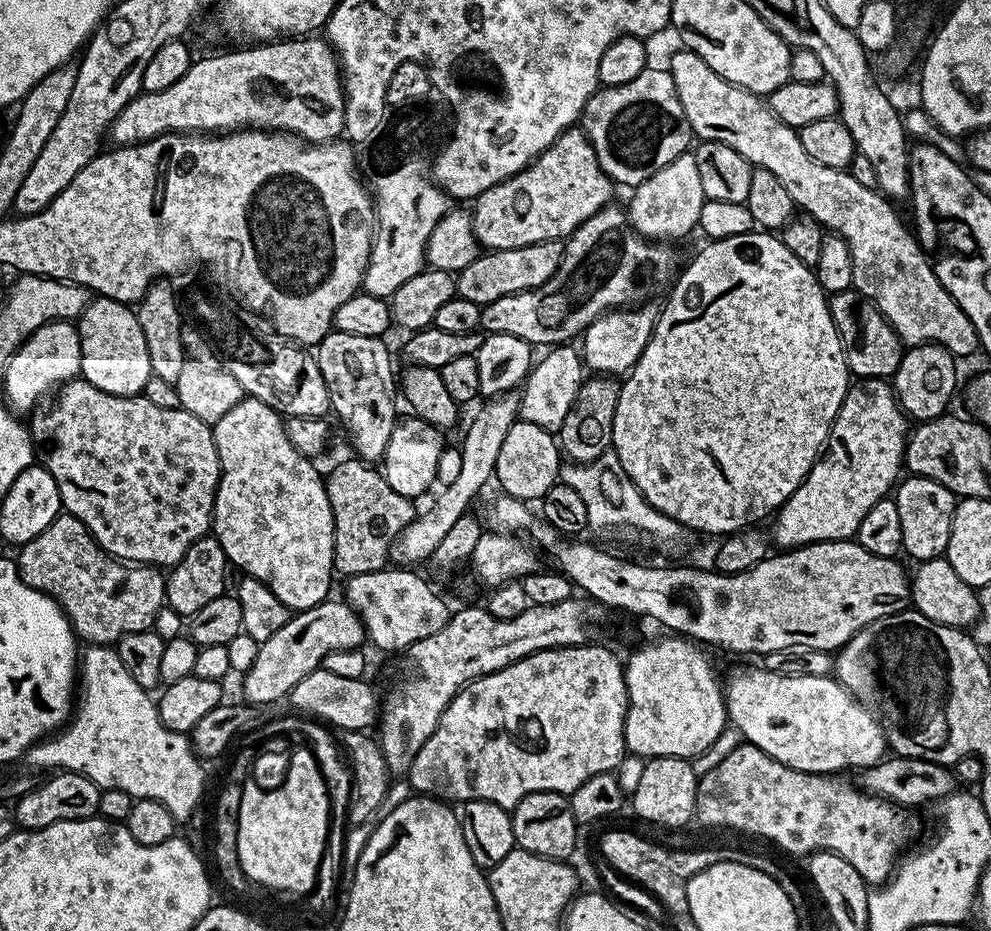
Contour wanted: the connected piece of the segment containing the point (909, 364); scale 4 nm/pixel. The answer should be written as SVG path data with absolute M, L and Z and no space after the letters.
M914 344L905 351L898 370L890 377L892 391L904 415L916 422L933 420L949 411L948 403L956 392L957 357L941 344Z

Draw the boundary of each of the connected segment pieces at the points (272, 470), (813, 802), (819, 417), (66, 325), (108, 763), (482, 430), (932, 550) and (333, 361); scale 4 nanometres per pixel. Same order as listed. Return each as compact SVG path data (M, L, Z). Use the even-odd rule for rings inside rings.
M245 398L238 402L225 416L219 418L212 428L212 437L220 459L220 485L216 491L216 501L212 511L211 531L222 546L222 550L228 555L229 565L236 567L237 564L241 568L239 570L241 573L253 576L255 580L260 580L272 591L274 598L278 598L278 602L282 602L290 610L304 612L307 608L318 606L323 600L329 599L331 592L328 591L332 588L332 576L334 577L332 566L332 559L334 558L334 514L330 506L326 480L323 475L319 476L316 473L317 465L308 457L298 454L298 450L290 442L285 417L266 402Z
M742 742L734 750L730 750L730 754L726 754L726 758L722 758L722 762L714 766L714 770L697 779L695 819L712 828L733 828L736 832L761 836L801 858L814 852L833 852L846 858L846 862L850 862L850 866L858 870L865 884L879 886L891 877L901 855L900 847L915 838L920 824L911 816L913 813L907 807L862 792L855 783L848 781L847 784L844 778L840 774L794 770L770 758L770 754L766 754L758 746Z
M753 230L737 234L734 238L722 238L705 243L705 248L689 262L680 277L675 277L664 308L659 309L656 325L652 331L642 358L627 373L620 386L618 406L614 410L611 451L618 454L622 470L638 486L638 490L662 514L674 518L685 528L696 532L739 532L760 522L763 516L771 517L798 490L798 486L808 471L816 463L822 449L828 443L832 423L836 421L844 395L850 387L848 363L844 357L844 347L838 338L838 330L828 309L829 297L820 289L816 273L804 264L790 250L786 250L783 239L768 230Z
M51 320L48 324L43 324L38 330L34 330L34 334L28 336L27 340L20 345L20 349L8 360L6 369L6 375L8 375L7 403L17 413L28 411L31 413L37 407L35 404L48 391L51 393L57 386L80 376L81 362L79 327L67 320Z
M85 647L78 664L78 703L75 705L74 715L62 730L33 744L26 753L26 760L36 768L52 768L48 770L77 772L89 776L101 789L121 788L134 798L162 802L162 806L166 806L166 810L170 810L170 814L178 822L190 819L204 796L201 757L194 751L192 741L185 733L171 732L169 728L162 726L156 709L157 701L148 696L151 696L149 689L138 686L138 682L134 682L134 678L126 674L126 666L122 666L122 658L118 658L115 647ZM124 732L140 732L136 736L137 744L133 752L124 752Z
M516 394L489 399L477 410L476 417L469 422L468 429L464 432L464 444L459 445L462 454L462 471L458 473L458 478L454 482L439 489L440 497L425 512L423 509L416 519L410 522L410 526L406 526L406 530L402 530L399 538L392 543L390 560L393 565L420 566L431 558L435 547L449 533L454 522L469 511L472 499L487 486L488 480L490 484L495 477L498 450L502 450L502 441L506 438L506 433L510 431L510 426L516 424L519 415L520 398Z
M908 474L895 485L894 499L902 521L903 551L909 552L916 562L943 557L950 542L950 526L958 503L956 495L930 478Z
M333 330L314 348L318 370L322 370L322 378L326 382L331 411L340 415L348 431L348 440L356 451L353 453L365 462L383 461L390 434L398 419L398 396L392 393L397 391L398 380L395 375L392 377L392 356L384 342L378 336Z

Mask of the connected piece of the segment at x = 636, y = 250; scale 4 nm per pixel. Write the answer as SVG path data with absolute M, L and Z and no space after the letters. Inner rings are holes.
M609 206L598 210L582 226L578 226L567 237L564 246L564 257L550 282L538 286L534 290L526 290L518 294L510 294L506 298L498 298L494 302L483 305L480 309L480 328L485 333L514 334L514 338L522 338L533 346L564 346L572 339L579 337L584 329L590 327L598 317L609 310L620 310L625 306L639 306L652 295L656 288L669 283L672 272L671 247L660 242L653 242L640 235L628 219L623 207Z

